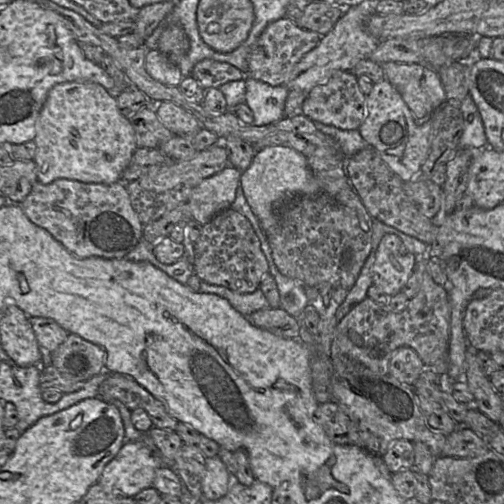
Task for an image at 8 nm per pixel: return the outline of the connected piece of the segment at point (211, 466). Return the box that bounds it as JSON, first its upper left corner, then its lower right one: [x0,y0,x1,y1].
[202,455,236,500]

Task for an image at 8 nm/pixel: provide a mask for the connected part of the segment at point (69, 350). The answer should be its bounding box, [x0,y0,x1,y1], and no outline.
[51,333,105,381]

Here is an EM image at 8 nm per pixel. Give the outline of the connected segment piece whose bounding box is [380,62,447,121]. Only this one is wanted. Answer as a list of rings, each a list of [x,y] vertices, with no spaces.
[[[386,62],[380,65],[385,79],[400,93],[415,120],[429,120],[431,114],[447,101],[435,70],[420,64]]]

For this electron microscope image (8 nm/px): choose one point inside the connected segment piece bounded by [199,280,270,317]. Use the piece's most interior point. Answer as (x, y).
(245, 303)

